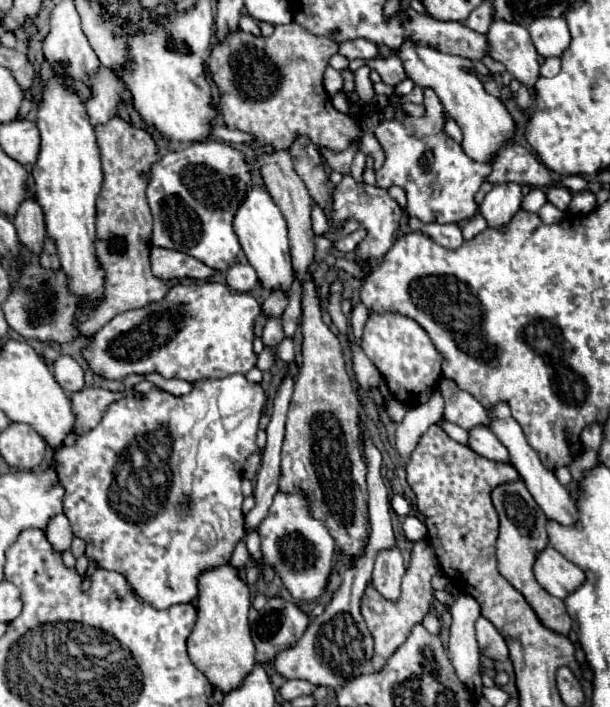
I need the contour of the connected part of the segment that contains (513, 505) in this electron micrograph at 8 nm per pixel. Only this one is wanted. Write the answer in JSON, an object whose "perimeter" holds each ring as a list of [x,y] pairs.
{"perimeter":[[[515,481],[511,485],[495,487],[493,493],[491,493],[491,499],[493,499],[493,505],[495,505],[495,509],[499,513],[499,521],[501,521],[499,539],[497,539],[497,567],[499,567],[499,573],[527,599],[527,603],[531,605],[531,609],[535,611],[535,615],[539,617],[539,621],[547,629],[551,629],[559,635],[567,635],[571,631],[571,617],[567,615],[563,599],[549,595],[537,583],[537,579],[533,575],[533,565],[535,565],[537,553],[543,551],[549,545],[547,517],[543,515],[543,511],[535,503],[535,499],[531,497],[531,493],[523,485],[523,481]]]}

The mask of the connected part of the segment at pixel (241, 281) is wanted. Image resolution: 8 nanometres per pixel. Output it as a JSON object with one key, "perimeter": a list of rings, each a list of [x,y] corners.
{"perimeter":[[[235,263],[229,271],[227,271],[227,285],[235,291],[251,291],[253,287],[257,287],[257,275],[255,269],[249,263]]]}

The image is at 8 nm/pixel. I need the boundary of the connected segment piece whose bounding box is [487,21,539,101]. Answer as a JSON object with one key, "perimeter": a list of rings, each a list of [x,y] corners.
{"perimeter":[[[493,21],[487,31],[487,47],[491,47],[491,57],[507,67],[507,71],[517,79],[521,85],[525,85],[531,93],[531,99],[535,101],[535,79],[539,79],[539,55],[537,49],[529,37],[529,31],[517,23],[507,21]]]}

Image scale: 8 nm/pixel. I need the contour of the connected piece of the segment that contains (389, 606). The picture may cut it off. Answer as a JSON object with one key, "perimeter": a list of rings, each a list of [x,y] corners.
{"perimeter":[[[419,541],[413,545],[411,551],[411,565],[405,571],[403,577],[403,585],[401,585],[401,597],[397,603],[391,603],[387,599],[383,599],[373,585],[369,585],[365,589],[363,595],[363,603],[361,603],[361,613],[365,617],[365,623],[375,639],[375,655],[373,655],[373,667],[375,671],[379,671],[387,659],[399,649],[399,645],[405,643],[407,635],[411,633],[411,627],[421,623],[423,617],[429,613],[431,609],[431,597],[433,597],[433,587],[431,587],[431,577],[439,571],[439,563],[435,563],[435,553],[431,551],[431,545],[427,541]]]}

